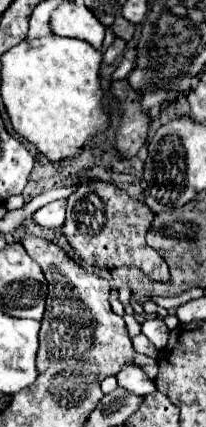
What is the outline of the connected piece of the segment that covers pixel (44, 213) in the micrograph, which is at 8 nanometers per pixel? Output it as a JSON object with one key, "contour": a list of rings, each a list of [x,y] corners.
{"contour":[[[66,199],[60,201],[52,201],[44,207],[40,207],[34,213],[34,221],[42,227],[50,227],[50,229],[58,229],[64,223],[64,209],[66,209]]]}

